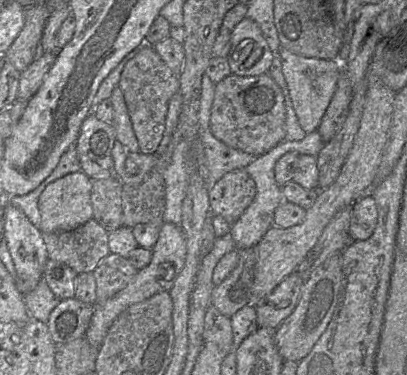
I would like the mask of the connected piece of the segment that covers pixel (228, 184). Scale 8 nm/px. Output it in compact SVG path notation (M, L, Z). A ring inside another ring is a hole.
M232 170L208 189L211 214L222 216L231 225L250 205L255 194L255 182L246 170Z

